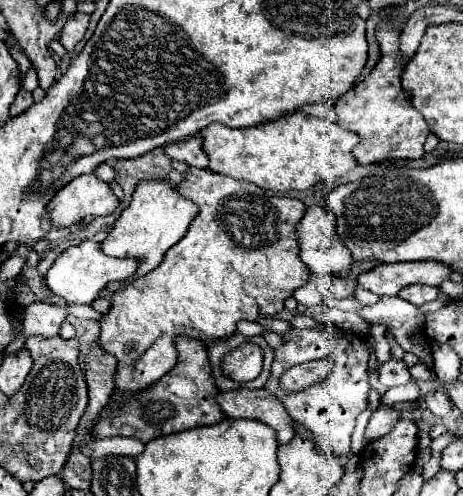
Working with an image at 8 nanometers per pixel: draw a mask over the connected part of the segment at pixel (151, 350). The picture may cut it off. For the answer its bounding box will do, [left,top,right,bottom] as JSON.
[100,168,310,404]

